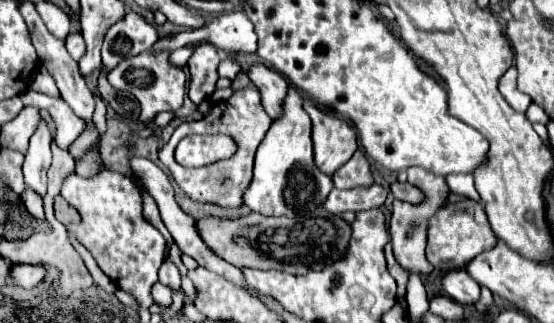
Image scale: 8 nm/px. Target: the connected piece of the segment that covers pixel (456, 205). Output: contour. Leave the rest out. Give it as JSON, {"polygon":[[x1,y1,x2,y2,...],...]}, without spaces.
{"polygon":[[461,200,443,206,431,220,429,220,429,240,427,240,427,260,433,264,433,268,441,272,449,272,455,268,463,268,471,258,477,254,491,250,497,242,489,220,485,216,485,210,479,202,473,200]]}

